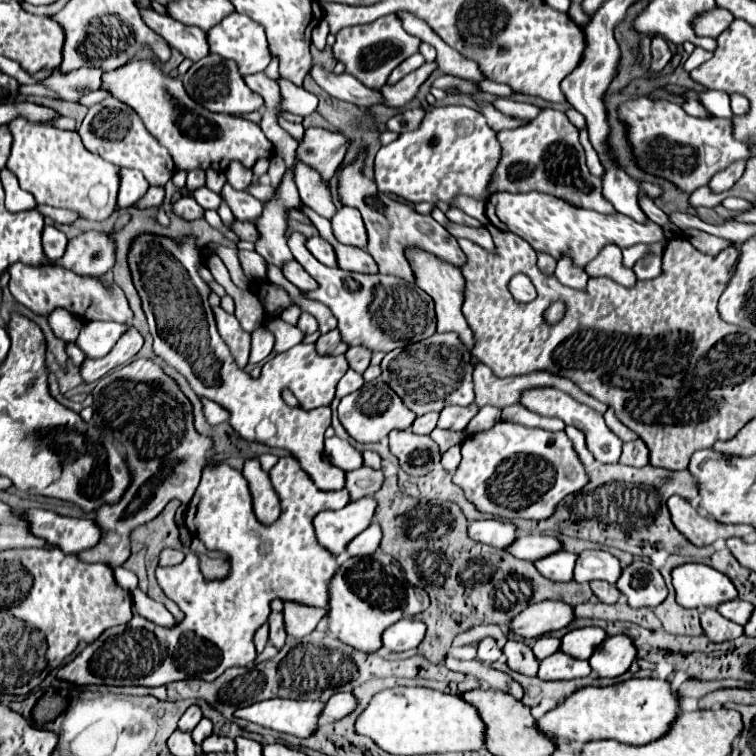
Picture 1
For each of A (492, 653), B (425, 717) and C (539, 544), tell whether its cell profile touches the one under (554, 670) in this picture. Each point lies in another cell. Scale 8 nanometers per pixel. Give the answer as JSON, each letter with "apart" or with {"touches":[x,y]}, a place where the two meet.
{"A":"apart","B":"apart","C":"apart"}

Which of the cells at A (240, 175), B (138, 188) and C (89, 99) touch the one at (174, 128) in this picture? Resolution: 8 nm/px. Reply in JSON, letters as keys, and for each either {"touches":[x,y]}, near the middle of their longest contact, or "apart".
{"A":{"touches":[240,163]},"B":"apart","C":{"touches":[105,90]}}

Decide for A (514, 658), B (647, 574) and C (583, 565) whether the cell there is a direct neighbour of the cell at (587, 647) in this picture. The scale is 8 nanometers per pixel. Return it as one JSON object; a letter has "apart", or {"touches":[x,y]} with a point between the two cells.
{"A":"apart","B":"apart","C":"apart"}

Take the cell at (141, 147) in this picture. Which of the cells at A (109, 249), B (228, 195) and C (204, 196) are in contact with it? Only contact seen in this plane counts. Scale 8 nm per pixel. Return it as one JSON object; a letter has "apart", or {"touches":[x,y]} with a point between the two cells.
{"A":"apart","B":"apart","C":"apart"}

